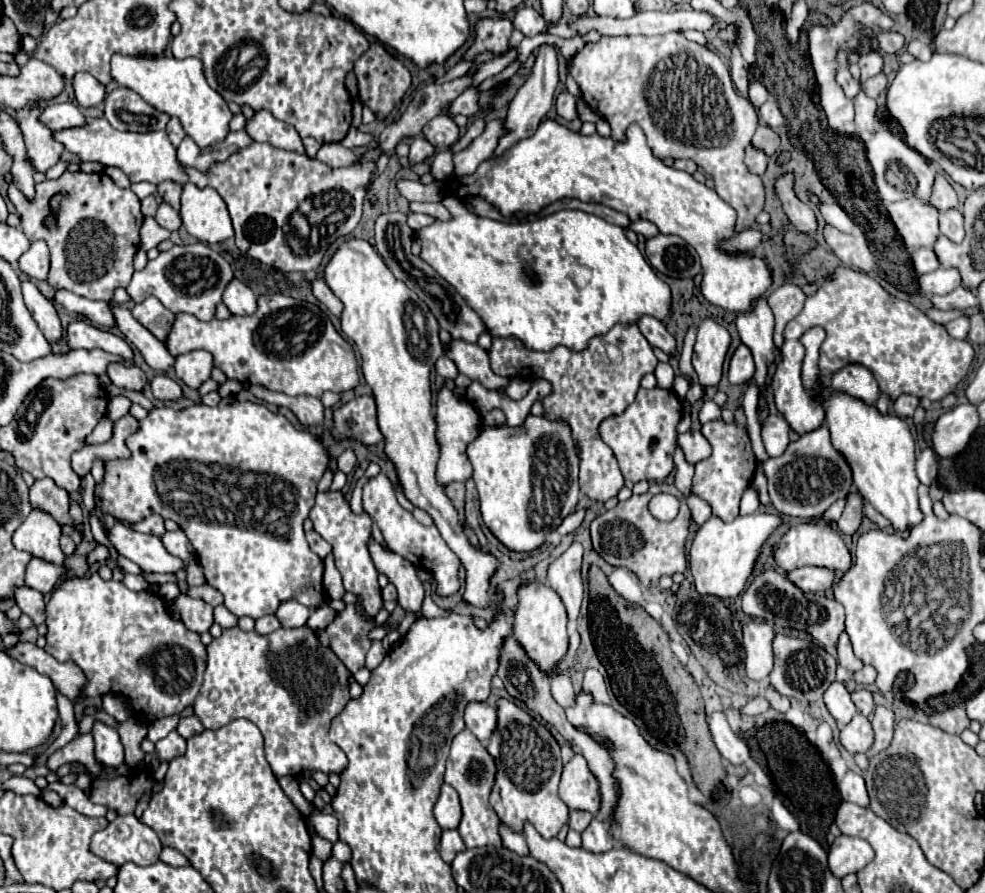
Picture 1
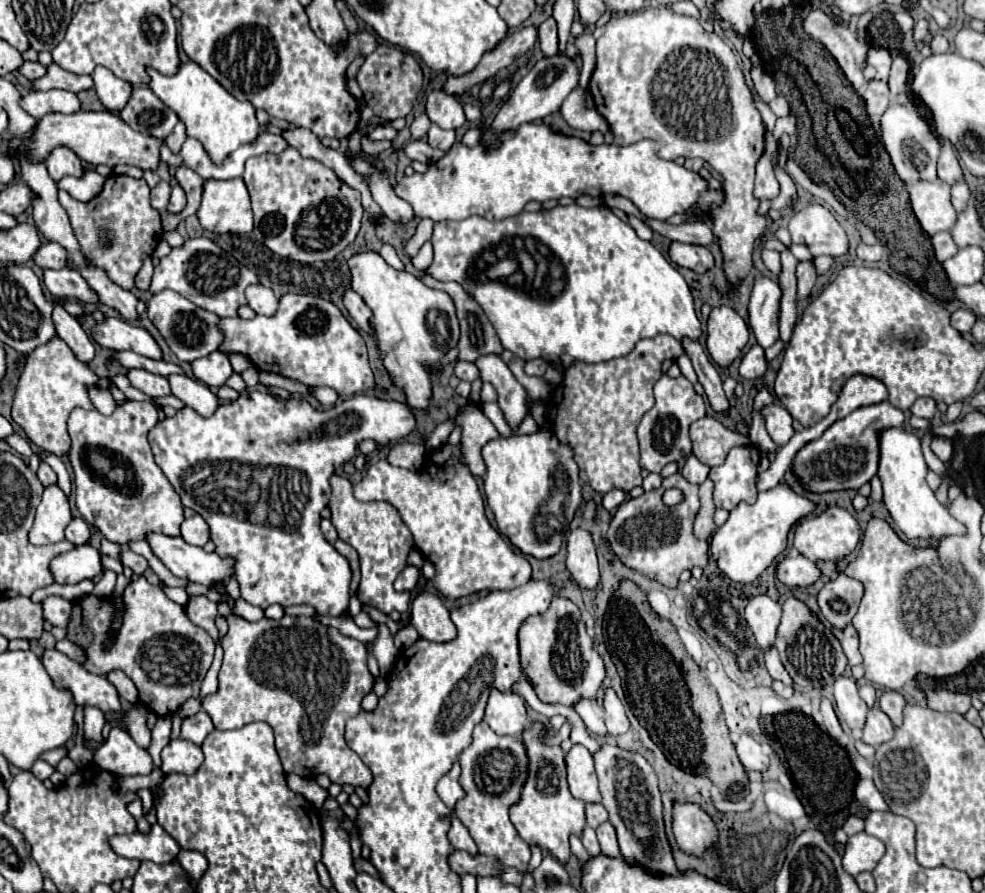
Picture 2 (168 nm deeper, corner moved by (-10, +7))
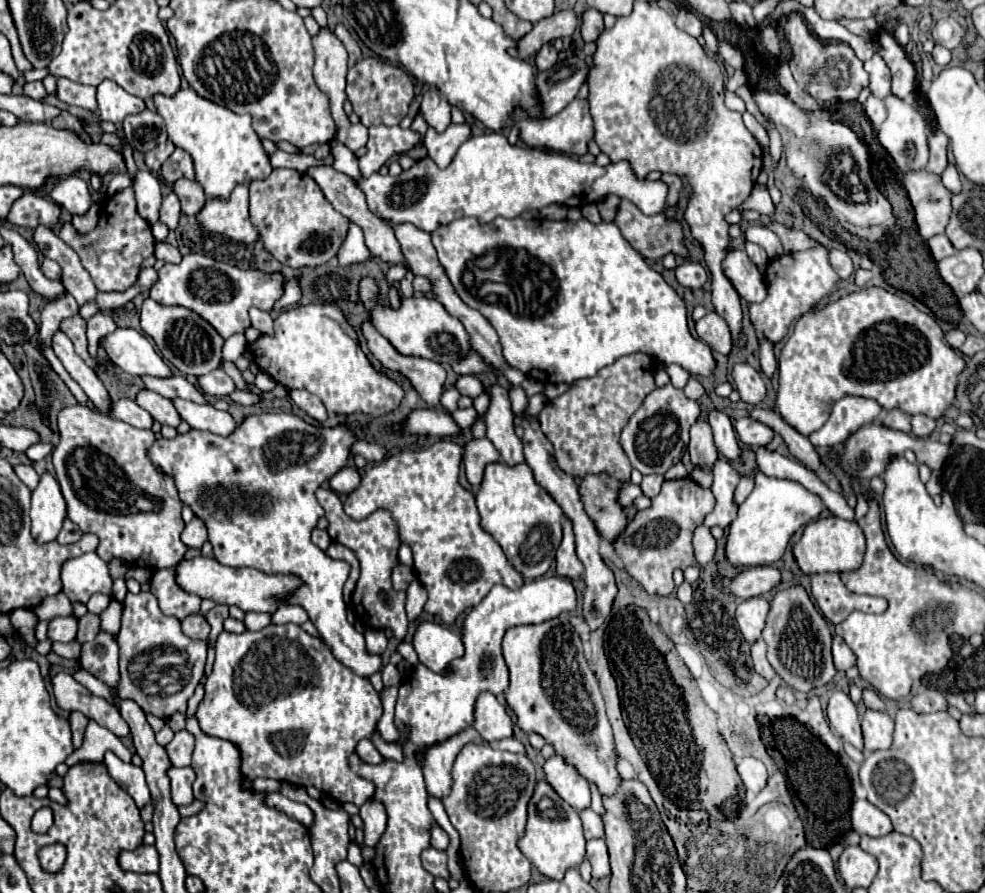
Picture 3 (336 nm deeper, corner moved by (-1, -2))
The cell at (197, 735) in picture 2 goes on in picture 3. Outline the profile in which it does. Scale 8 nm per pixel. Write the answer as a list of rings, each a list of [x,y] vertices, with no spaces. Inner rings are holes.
[[[184,729],[184,731],[178,731],[178,733],[174,735],[174,739],[166,745],[170,763],[176,765],[176,767],[190,765],[192,753],[194,753],[194,745],[196,745],[196,737],[194,737],[192,733],[188,733],[186,729]]]

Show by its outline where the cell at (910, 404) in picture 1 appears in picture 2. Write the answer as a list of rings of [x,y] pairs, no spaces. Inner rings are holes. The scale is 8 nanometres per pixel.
[[[919,398],[919,400],[911,406],[911,412],[913,412],[915,416],[933,420],[933,416],[935,416],[935,412],[937,412],[937,404],[935,404],[933,398]]]

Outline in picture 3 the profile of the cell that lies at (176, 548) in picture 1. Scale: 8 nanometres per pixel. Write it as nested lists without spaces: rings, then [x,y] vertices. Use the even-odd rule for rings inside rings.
[[[194,517],[186,527],[184,527],[184,531],[182,531],[182,543],[188,547],[188,549],[200,549],[204,543],[206,543],[206,527],[204,527],[204,523],[198,519],[198,517]]]

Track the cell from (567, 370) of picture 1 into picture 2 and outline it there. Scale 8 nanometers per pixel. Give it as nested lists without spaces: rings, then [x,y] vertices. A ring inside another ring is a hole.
[[[659,334],[651,340],[641,340],[635,350],[625,358],[613,358],[601,364],[583,364],[577,362],[567,368],[567,400],[551,400],[551,430],[561,444],[567,444],[573,450],[573,460],[579,466],[579,478],[591,484],[593,490],[605,494],[613,488],[623,488],[629,492],[635,486],[641,486],[641,466],[639,466],[639,442],[637,442],[637,424],[641,416],[653,408],[653,386],[661,378],[661,364],[667,358],[677,358],[683,354],[683,346],[669,334]]]

